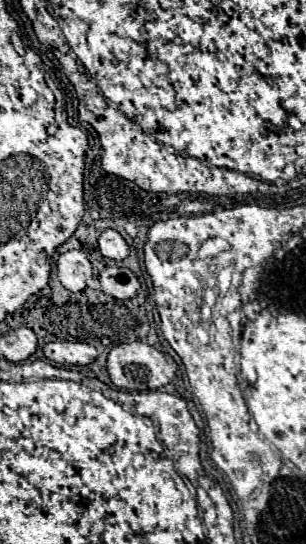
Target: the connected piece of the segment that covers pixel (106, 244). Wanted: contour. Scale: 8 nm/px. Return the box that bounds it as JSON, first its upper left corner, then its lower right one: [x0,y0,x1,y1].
[98,229,130,261]

